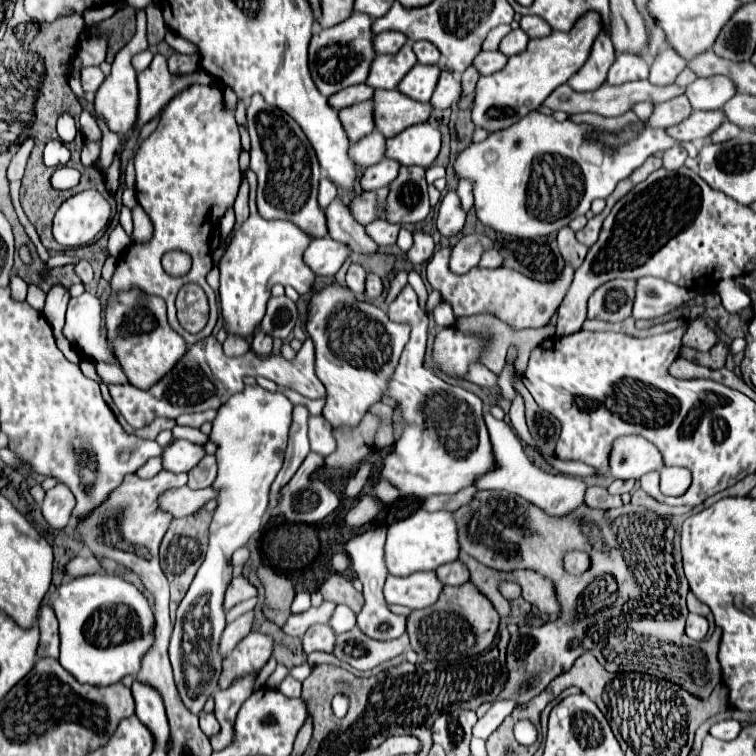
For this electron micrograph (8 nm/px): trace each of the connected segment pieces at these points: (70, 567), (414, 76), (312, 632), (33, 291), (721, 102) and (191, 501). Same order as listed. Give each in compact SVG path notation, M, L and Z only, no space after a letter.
M87 554L87 556L77 556L67 564L67 578L79 578L79 576L87 576L87 574L97 574L101 572L101 564L95 556Z
M415 64L411 68L411 72L405 76L405 80L399 82L399 92L403 92L405 96L419 100L419 102L429 102L435 86L439 82L439 66L423 66L423 64Z
M315 624L305 632L303 638L303 648L305 652L333 652L335 650L335 642L337 642L337 634L329 624Z
M29 286L29 294L27 294L27 302L35 308L35 310L43 310L43 306L45 306L45 292L41 290L41 288L37 288L37 286Z
M711 76L697 78L687 86L685 94L693 110L721 110L737 94L737 88L727 76Z
M183 486L183 488L167 490L161 496L161 504L163 504L163 510L171 512L175 518L181 518L181 516L199 512L199 508L203 508L209 500L215 500L217 494L219 492L211 486L203 490L191 490L189 486Z

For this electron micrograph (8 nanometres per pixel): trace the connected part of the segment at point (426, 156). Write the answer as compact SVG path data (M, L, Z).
M431 124L409 126L395 138L387 140L387 158L401 162L403 166L429 168L441 148L441 132Z

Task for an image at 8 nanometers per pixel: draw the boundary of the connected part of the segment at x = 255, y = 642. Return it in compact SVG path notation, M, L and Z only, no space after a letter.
M251 632L243 638L237 648L223 660L223 676L219 680L221 688L227 688L237 676L259 672L273 654L273 638L263 632Z

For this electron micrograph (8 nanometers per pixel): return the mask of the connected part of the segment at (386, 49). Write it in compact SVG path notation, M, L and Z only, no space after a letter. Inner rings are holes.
M387 30L375 36L375 48L379 54L389 54L389 52L399 52L401 46L407 42L407 36L403 32Z

